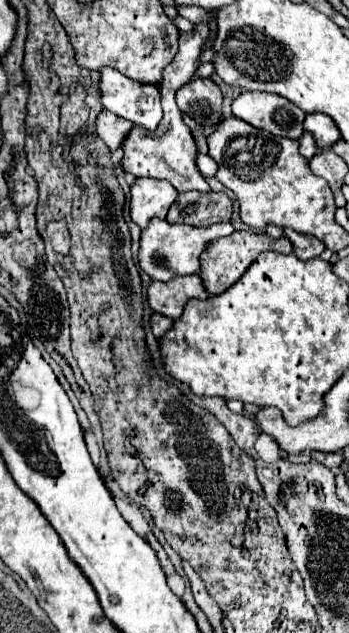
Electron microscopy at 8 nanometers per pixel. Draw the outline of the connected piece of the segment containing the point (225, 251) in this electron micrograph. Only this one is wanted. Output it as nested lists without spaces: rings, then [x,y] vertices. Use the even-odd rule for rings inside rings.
[[[233,231],[227,237],[215,239],[207,245],[205,253],[201,255],[201,269],[199,279],[203,281],[203,287],[209,295],[219,295],[225,289],[229,289],[235,281],[241,279],[241,275],[247,271],[247,267],[255,261],[255,257],[263,251],[277,251],[277,253],[291,253],[291,241],[287,237],[273,239],[265,233],[247,233],[247,231]]]

